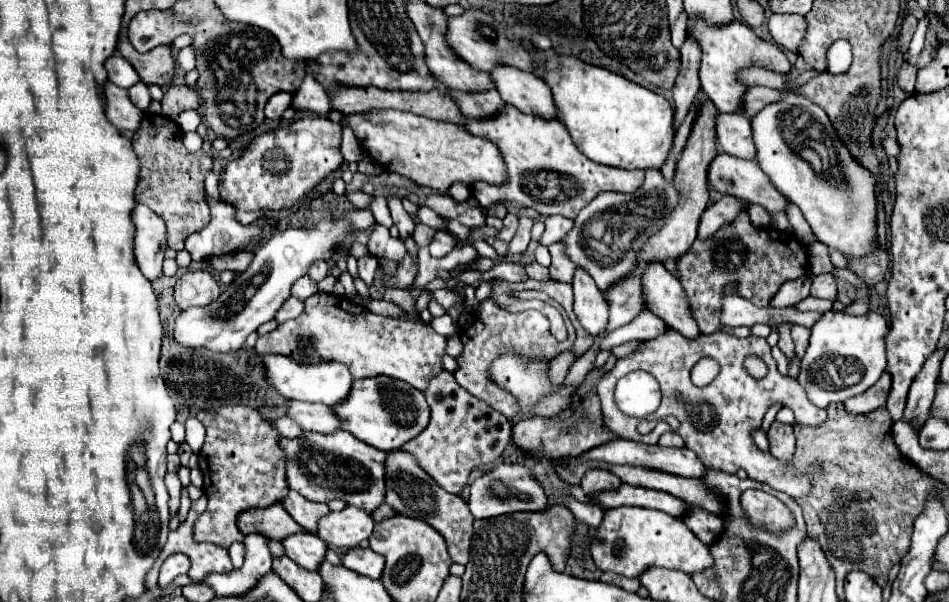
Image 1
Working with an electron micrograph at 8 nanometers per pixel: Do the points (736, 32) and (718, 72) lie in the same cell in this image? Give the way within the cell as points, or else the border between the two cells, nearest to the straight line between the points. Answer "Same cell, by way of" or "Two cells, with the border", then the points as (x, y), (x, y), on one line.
Same cell, by way of (725, 37)

